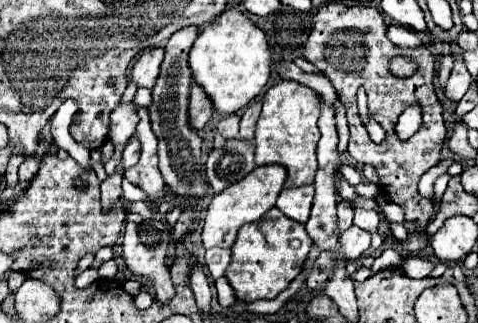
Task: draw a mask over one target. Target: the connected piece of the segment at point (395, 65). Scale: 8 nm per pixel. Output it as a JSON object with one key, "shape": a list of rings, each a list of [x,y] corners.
{"shape":[[[395,56],[389,64],[389,70],[393,72],[393,76],[399,76],[399,78],[409,78],[411,74],[415,74],[417,70],[417,62],[413,58],[407,58],[407,56]]]}

